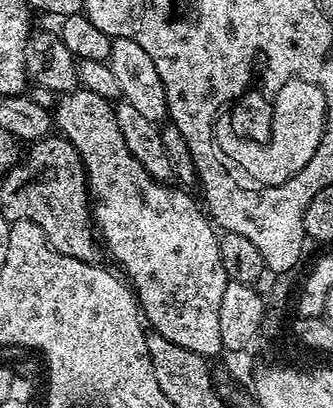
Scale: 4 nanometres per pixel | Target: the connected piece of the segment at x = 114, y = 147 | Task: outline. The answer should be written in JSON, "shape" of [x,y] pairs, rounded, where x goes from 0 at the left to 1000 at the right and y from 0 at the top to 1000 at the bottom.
{"shape":[[[246,218],[198,225],[180,243],[189,245],[159,262],[162,309],[174,328],[222,355],[243,385],[261,419],[261,466],[273,473],[279,534],[306,603],[318,623],[324,615],[369,652],[366,672],[417,735],[426,779],[462,819],[520,836],[520,846],[544,846],[544,855],[568,855],[613,875],[661,868],[670,860],[664,718],[676,718],[688,686],[676,650],[664,650],[658,576],[613,510],[595,495],[586,500],[559,466],[477,449],[423,414],[423,395],[387,375],[375,336],[363,336],[363,316],[351,316],[336,245]]]}

